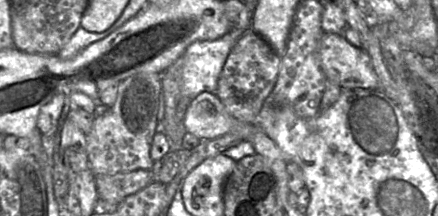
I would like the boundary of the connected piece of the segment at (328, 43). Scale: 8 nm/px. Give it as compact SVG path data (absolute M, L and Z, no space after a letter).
M323 34L319 58L326 80L341 89L380 88L370 55L361 47L351 45L342 34Z

